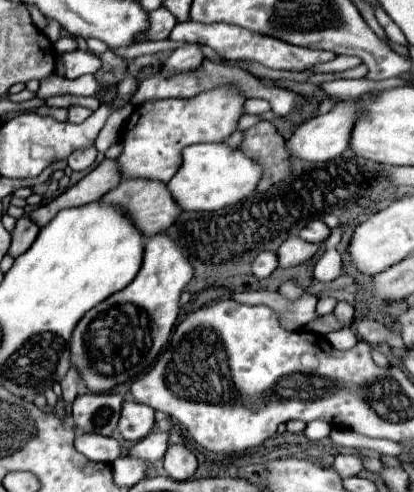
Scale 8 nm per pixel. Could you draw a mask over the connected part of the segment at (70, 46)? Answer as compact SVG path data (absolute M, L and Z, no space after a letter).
M73 36L61 37L56 43L54 43L54 48L57 53L70 52L77 49L78 43L77 39Z

